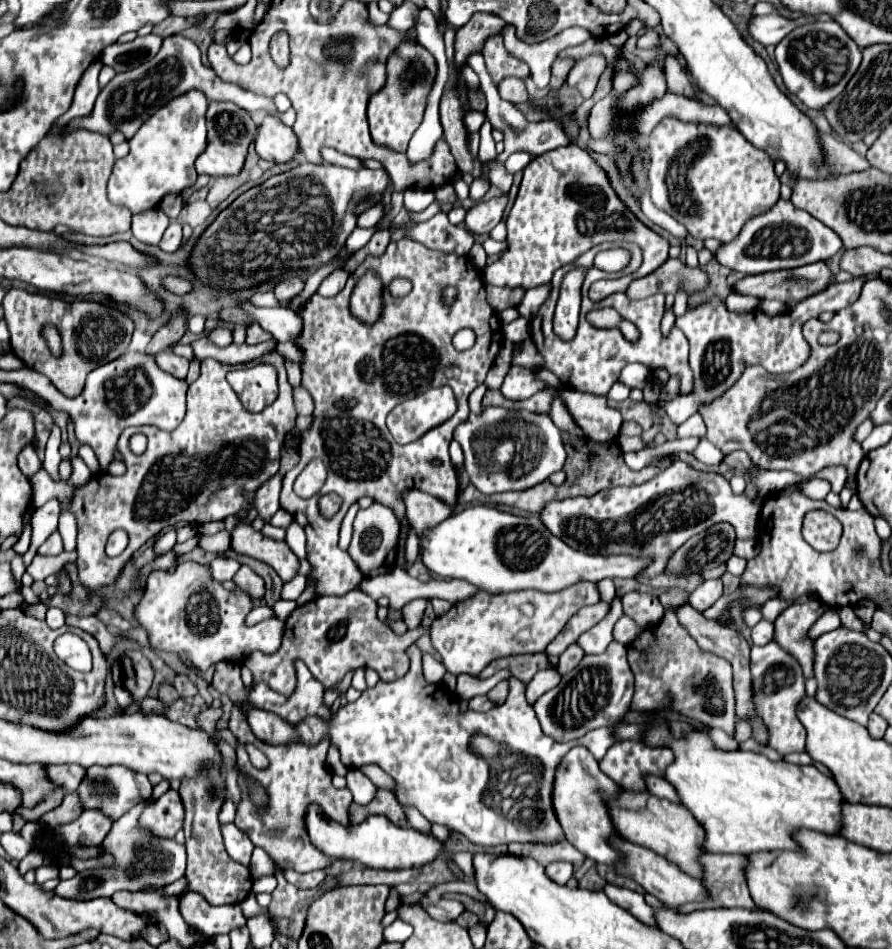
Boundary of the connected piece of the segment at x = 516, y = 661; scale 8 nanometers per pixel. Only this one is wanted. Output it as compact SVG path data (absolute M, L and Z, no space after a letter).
M537 652L537 654L521 654L519 658L517 656L511 656L511 658L503 658L503 660L495 660L495 662L491 662L485 670L483 670L483 678L489 678L489 676L493 676L495 672L499 672L499 670L509 670L515 678L519 678L523 684L529 684L531 682L531 678L539 672L539 670L549 670L549 668L553 668L553 664L547 660L547 654L545 652Z

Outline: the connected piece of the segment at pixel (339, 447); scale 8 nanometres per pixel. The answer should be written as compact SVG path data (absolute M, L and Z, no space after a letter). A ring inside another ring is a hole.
M409 236L401 238L397 242L391 242L387 246L387 252L379 258L373 258L369 255L369 258L349 276L345 288L337 296L323 298L323 296L313 294L307 300L301 316L303 316L303 332L295 344L305 354L303 384L301 386L307 388L315 400L315 422L313 422L311 430L303 432L303 436L301 436L299 466L295 466L295 470L289 470L283 478L285 482L283 482L283 490L281 490L281 508L287 510L293 516L293 520L301 528L305 528L305 532L307 532L307 560L313 564L313 578L317 582L319 596L343 596L363 580L363 574L359 572L359 568L355 566L351 556L337 546L341 520L343 520L345 512L349 510L349 506L357 502L357 498L369 496L375 502L381 502L395 512L395 516L399 518L399 524L401 524L401 534L399 534L399 545L401 546L405 546L409 530L411 530L409 522L403 524L403 518L407 514L407 508L403 502L403 492L421 490L421 492L435 496L437 500L445 502L451 508L457 506L459 480L457 480L457 470L449 458L447 448L449 448L449 442L453 440L455 426L465 422L469 416L469 406L467 406L469 394L479 384L483 384L489 368L495 364L495 360L499 356L499 350L503 344L503 332L501 332L501 320L497 318L495 310L491 310L491 306L485 300L483 280L481 280L479 272L473 268L473 264L467 258L459 258L455 254L439 254L439 252L427 250L423 244L419 244L417 240L413 240ZM369 270L377 274L377 278L383 282L383 286L387 286L395 276L405 276L411 280L413 290L405 298L393 298L385 288L383 312L381 312L379 320L373 324L363 324L363 322L359 322L359 318L355 318L351 314L349 300L351 300L351 292L357 286L359 278L363 278ZM447 286L459 288L457 302L449 304L449 306L443 302L443 288L447 288ZM461 328L471 328L477 334L475 346L471 350L465 350L465 352L457 352L451 344L455 332L459 332ZM441 384L449 384L455 392L455 398L457 398L455 416L449 418L447 422L443 422L441 426L431 428L427 434L423 434L423 438L419 438L415 442L409 442L405 446L397 444L391 438L391 432L387 430L387 424L385 424L387 414L399 402L409 400L409 398L413 398L429 388L441 386ZM313 458L323 460L323 464L327 466L327 480L325 480L323 488L319 490L319 494L315 494L309 500L303 500L293 492L293 482ZM433 458L441 460L439 468L431 466ZM327 492L337 492L343 498L339 516L333 516L333 518L321 516L317 502Z

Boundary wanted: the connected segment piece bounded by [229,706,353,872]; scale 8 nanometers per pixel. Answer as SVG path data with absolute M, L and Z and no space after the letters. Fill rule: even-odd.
M233 708L231 718L229 718L229 730L235 734L237 738L237 764L243 772L247 772L251 778L255 778L257 782L261 782L263 786L267 786L269 792L269 808L261 810L255 808L249 798L247 798L247 790L243 780L239 780L239 788L241 788L241 802L237 804L237 818L235 824L245 830L251 838L251 842L255 846L261 846L273 862L277 862L281 868L293 868L295 872L311 872L311 870L321 870L327 864L333 862L333 858L327 858L325 854L319 854L319 850L315 850L311 846L311 842L307 842L307 830L303 830L303 814L307 810L309 802L317 802L323 810L323 814L327 814L327 818L337 820L337 822L349 822L349 804L351 804L351 792L349 788L337 790L331 784L331 770L325 762L327 750L329 750L329 742L323 740L317 746L303 746L303 744L281 744L281 746L271 746L265 744L263 740L259 740L247 720L241 708ZM253 744L257 746L269 760L269 766L259 770L251 764L245 746Z

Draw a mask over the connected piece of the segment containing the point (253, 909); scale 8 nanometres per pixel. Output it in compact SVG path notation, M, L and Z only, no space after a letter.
M250 893L248 896L239 903L246 918L253 917L256 914L267 914L267 916L269 916L269 910L267 910L267 908L261 908L261 906L257 904L257 900L255 900L255 895L253 893Z

